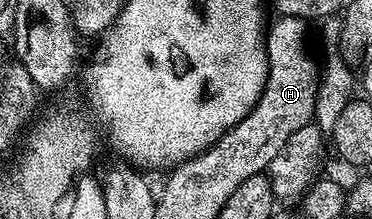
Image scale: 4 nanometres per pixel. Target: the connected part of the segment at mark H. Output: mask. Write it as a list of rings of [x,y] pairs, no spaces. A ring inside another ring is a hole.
[[[279,16],[270,21],[265,32],[267,46],[267,81],[259,101],[241,122],[237,122],[225,135],[210,144],[203,152],[190,156],[181,164],[170,169],[171,177],[161,191],[165,198],[173,198],[185,190],[185,178],[195,178],[195,168],[223,168],[223,201],[229,202],[229,194],[245,182],[245,178],[266,173],[269,162],[277,155],[277,150],[285,146],[293,130],[312,123],[315,102],[319,89],[320,69],[311,61],[307,44],[303,41],[304,21],[297,16]]]

